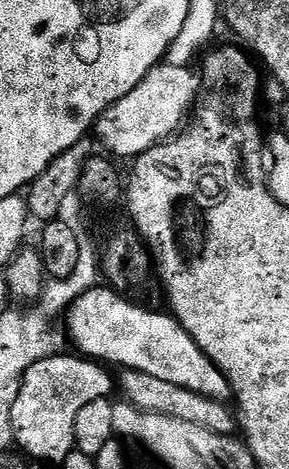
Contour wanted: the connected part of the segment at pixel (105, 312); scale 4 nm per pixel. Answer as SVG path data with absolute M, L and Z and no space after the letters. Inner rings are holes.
M98 287L85 293L69 308L67 326L69 325L69 333L73 336L74 343L85 352L82 354L89 359L100 359L110 366L125 365L121 367L129 371L155 375L155 379L163 379L163 383L175 383L175 387L183 387L201 397L210 397L222 403L228 402L231 397L228 378L198 347L195 339L187 335L185 328L168 312L152 313L149 309L140 309L139 306L132 305L127 298L129 297L112 287Z

